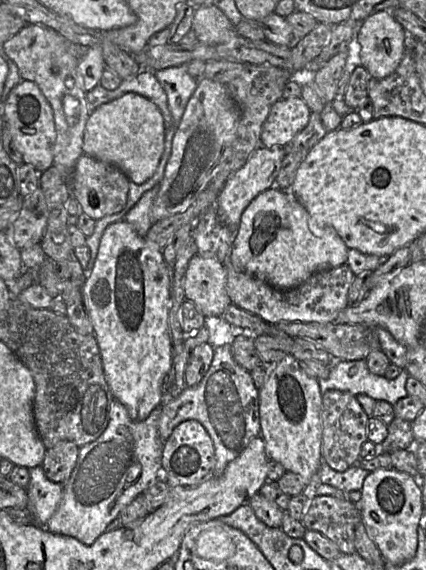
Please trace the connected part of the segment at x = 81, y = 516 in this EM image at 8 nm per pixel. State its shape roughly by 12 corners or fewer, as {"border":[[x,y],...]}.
{"border":[[114,399],[64,484],[29,469],[33,524],[93,544],[156,480],[161,407]]}

